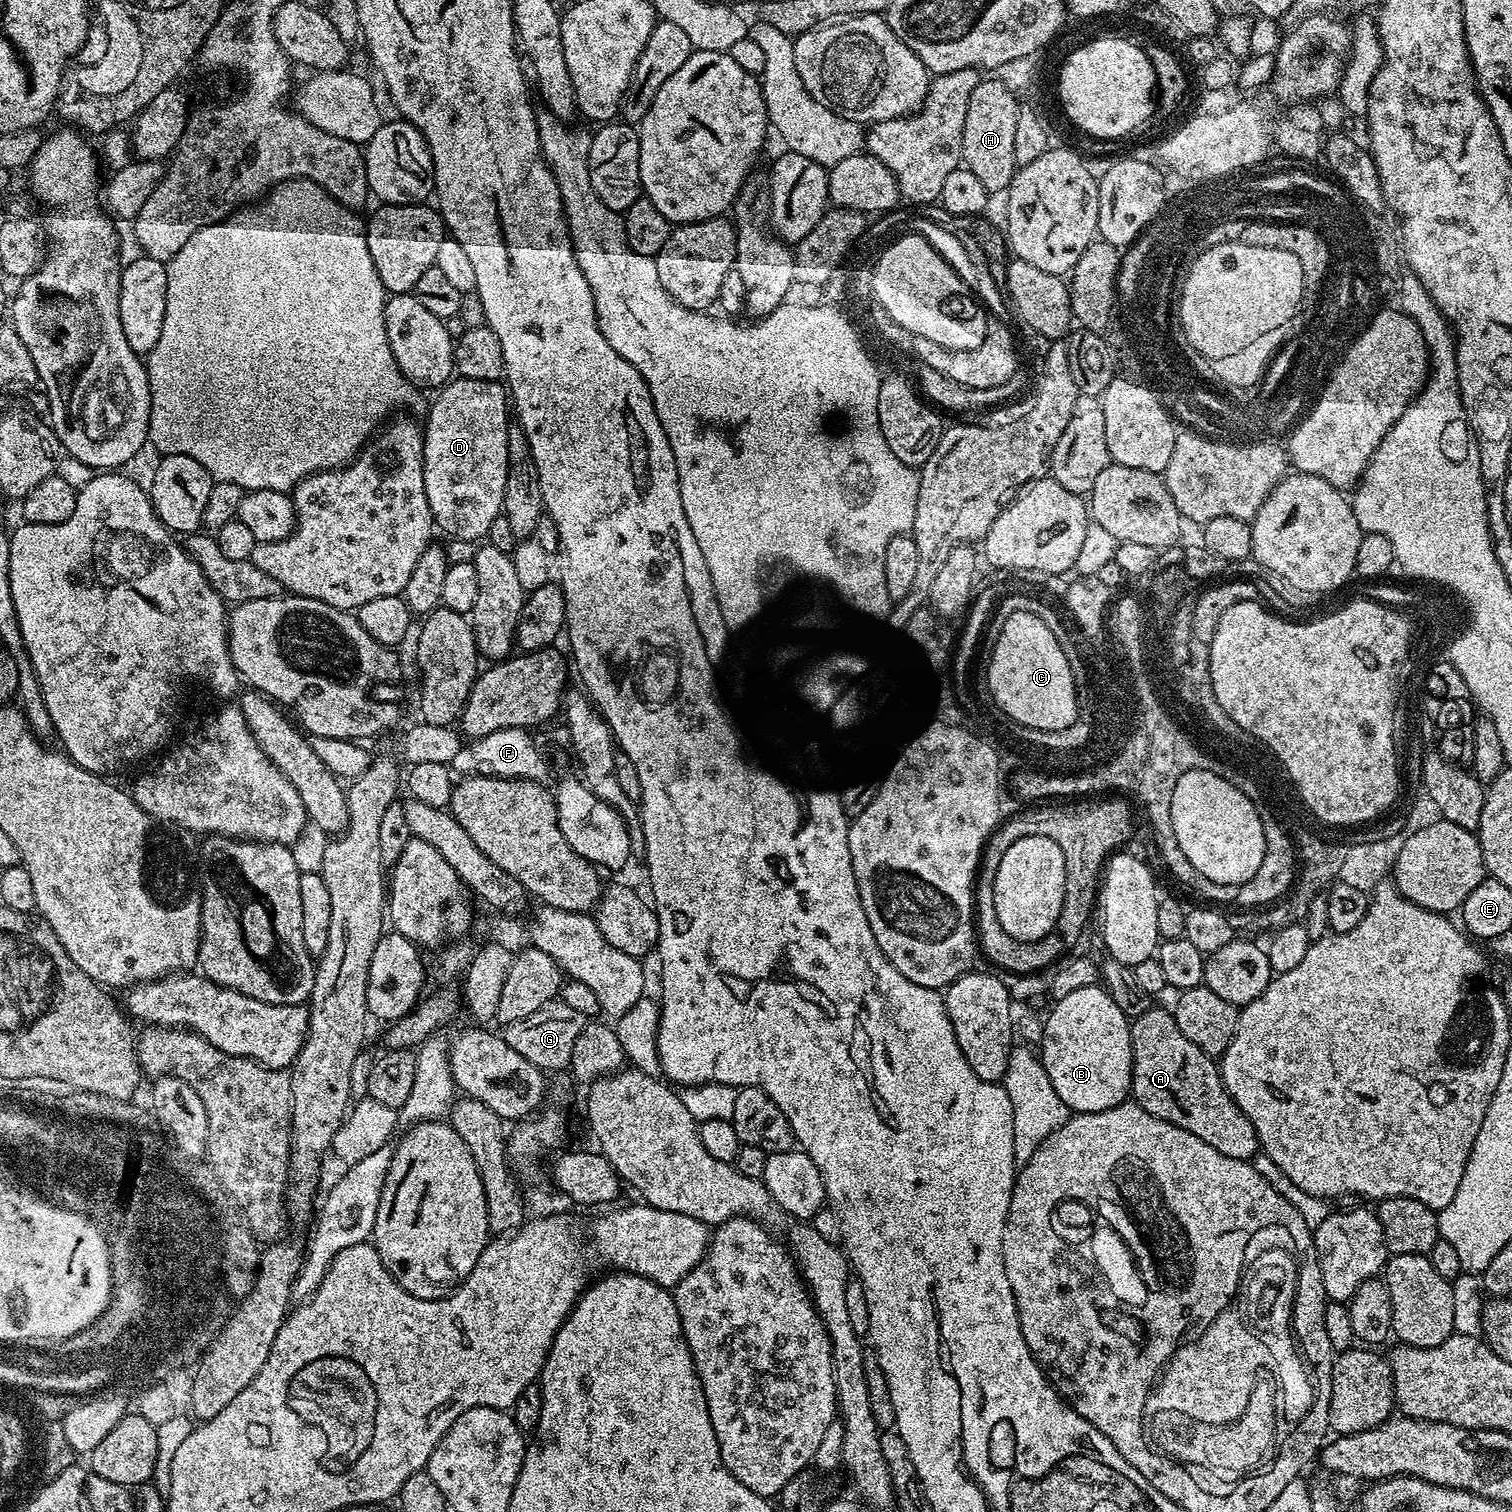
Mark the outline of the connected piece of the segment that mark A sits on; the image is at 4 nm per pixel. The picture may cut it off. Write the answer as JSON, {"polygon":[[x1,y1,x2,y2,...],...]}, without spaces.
{"polygon":[[1153,1006,1146,1014,1135,1017,1131,1021,1132,1029,1132,1091,1131,1099,1146,1114,1154,1114,1154,1118,1162,1118,1162,1122,1171,1122,1174,1126,1182,1126,1182,1130,1190,1130,1214,1146,1218,1154,1226,1154,1226,1158,1238,1158,1251,1161,1260,1152,1258,1134,1242,1114,1242,1110,1230,1098,1220,1076,1217,1061,1208,1056,1182,1030,1178,1030,1178,1022,1171,1011,1160,1006]]}

